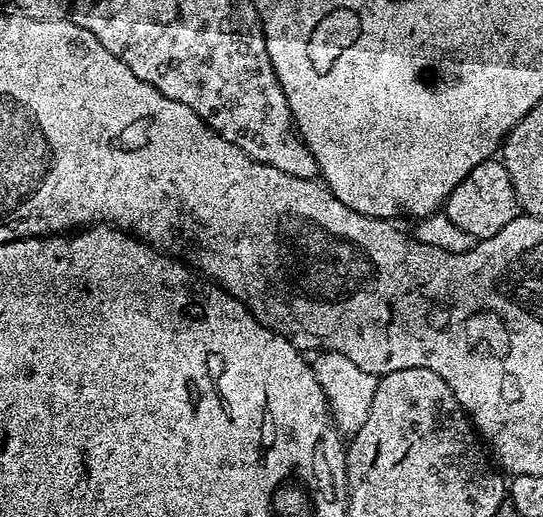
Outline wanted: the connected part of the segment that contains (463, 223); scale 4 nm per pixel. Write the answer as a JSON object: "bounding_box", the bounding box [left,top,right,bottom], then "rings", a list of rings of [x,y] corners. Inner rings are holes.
{"bounding_box":[443,159,519,241],"rings":[[[500,159],[483,160],[479,166],[475,166],[471,174],[467,174],[463,182],[449,192],[448,198],[443,201],[443,214],[477,241],[499,234],[507,222],[514,220],[519,215],[515,186],[511,186],[511,174],[507,174]]]}

